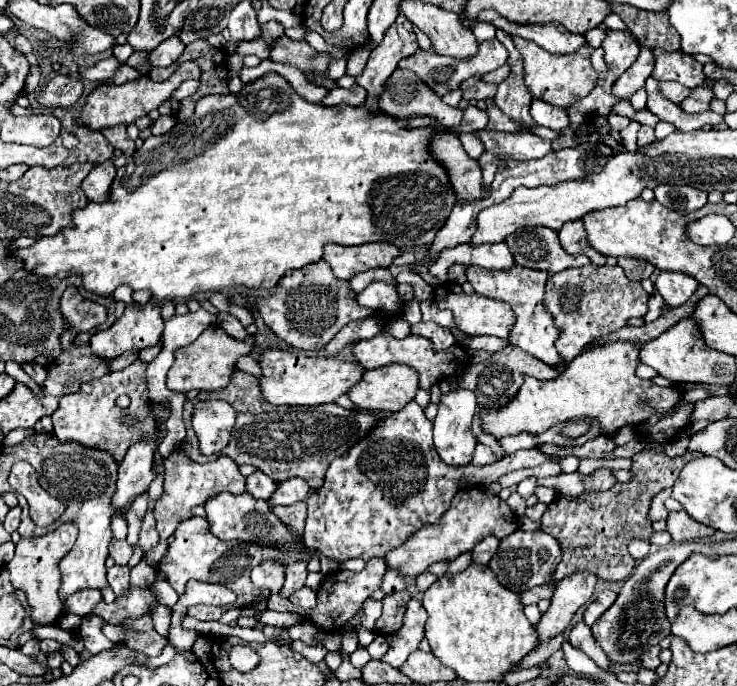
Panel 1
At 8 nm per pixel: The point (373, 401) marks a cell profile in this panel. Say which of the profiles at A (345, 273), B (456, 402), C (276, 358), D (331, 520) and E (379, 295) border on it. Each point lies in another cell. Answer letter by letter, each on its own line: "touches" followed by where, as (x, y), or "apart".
A: apart
B: apart
C: touches (356, 381)
D: touches (400, 409)
E: apart

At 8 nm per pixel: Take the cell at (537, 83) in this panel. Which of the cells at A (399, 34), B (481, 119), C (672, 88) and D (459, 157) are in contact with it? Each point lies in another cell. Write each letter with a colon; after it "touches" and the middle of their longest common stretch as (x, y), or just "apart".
A: apart
B: apart
C: apart
D: apart

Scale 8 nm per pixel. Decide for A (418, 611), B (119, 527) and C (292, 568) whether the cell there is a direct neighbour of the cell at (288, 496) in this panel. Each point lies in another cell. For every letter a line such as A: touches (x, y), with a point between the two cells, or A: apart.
A: apart
B: apart
C: apart

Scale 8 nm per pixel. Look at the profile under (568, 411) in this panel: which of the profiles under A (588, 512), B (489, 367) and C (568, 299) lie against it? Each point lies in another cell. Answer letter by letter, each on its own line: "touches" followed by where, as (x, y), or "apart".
A: apart
B: touches (543, 379)
C: touches (577, 355)

